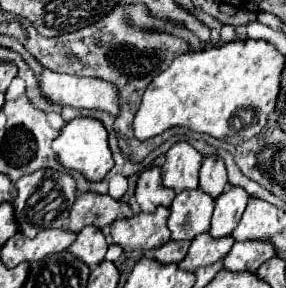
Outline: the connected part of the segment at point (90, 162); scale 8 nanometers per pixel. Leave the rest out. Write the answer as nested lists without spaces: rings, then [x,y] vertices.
[[[74,118],[72,122],[68,122],[60,136],[52,142],[52,150],[66,170],[82,172],[88,182],[102,182],[114,166],[112,152],[108,148],[108,132],[100,124],[100,120],[94,118]]]

